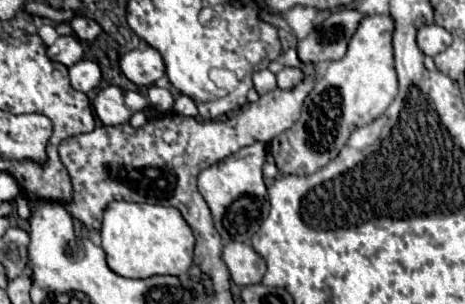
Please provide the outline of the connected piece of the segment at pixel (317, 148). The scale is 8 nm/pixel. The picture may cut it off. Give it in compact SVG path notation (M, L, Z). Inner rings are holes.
M367 15L353 39L349 41L347 55L331 61L325 75L317 79L313 91L303 101L301 117L297 123L283 131L271 145L275 165L285 175L307 177L323 169L345 147L355 127L369 125L383 115L397 95L397 73L393 67L393 19L387 15Z

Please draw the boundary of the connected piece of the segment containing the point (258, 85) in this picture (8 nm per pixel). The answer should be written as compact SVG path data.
M267 69L255 71L255 73L253 73L253 87L255 87L255 91L257 91L259 95L263 95L265 91L273 91L273 89L277 87L275 75L273 75L271 71L267 71Z

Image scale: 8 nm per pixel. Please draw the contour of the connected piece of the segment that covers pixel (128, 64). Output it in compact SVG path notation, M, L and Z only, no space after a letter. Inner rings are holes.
M149 47L145 51L129 51L121 57L121 71L123 75L133 81L137 87L151 87L157 79L165 75L165 65L161 55Z

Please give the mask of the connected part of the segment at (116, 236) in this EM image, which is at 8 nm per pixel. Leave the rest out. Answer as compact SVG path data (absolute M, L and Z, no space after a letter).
M113 201L105 209L103 227L101 227L101 247L107 253L109 269L121 277L147 279L153 275L175 275L175 277L185 275L193 261L193 245L195 245L195 237L175 207Z

